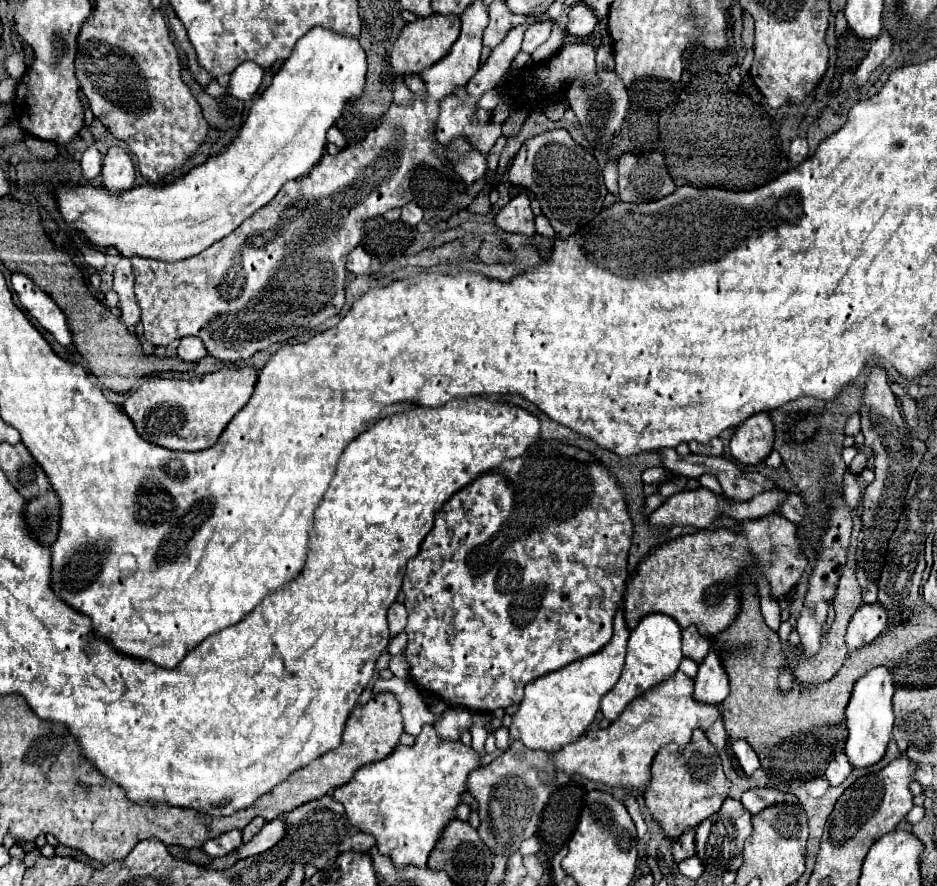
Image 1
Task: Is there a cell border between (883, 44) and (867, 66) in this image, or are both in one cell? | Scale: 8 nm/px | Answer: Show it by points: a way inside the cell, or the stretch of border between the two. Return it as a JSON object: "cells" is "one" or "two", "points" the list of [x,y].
{"cells":"one","points":[[877,60]]}

